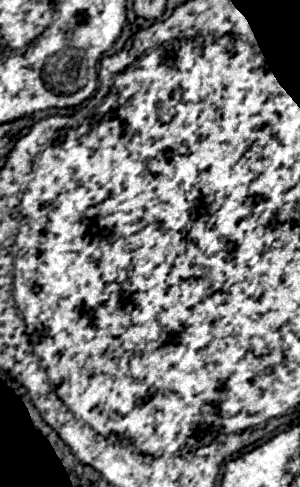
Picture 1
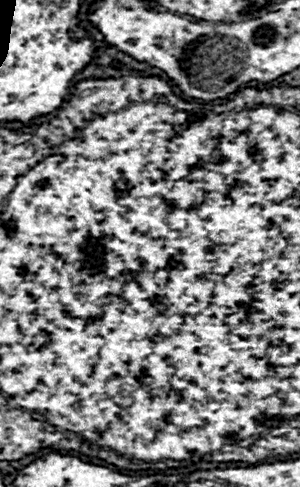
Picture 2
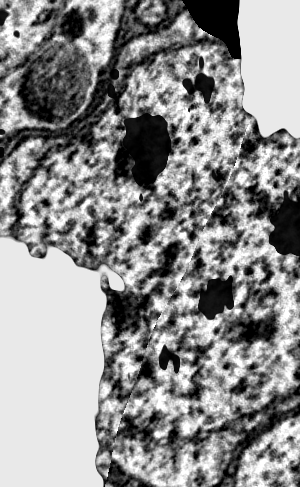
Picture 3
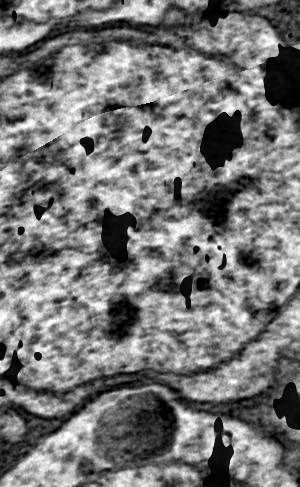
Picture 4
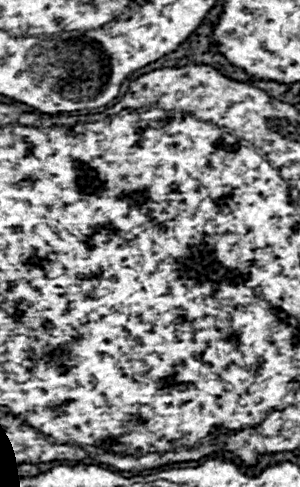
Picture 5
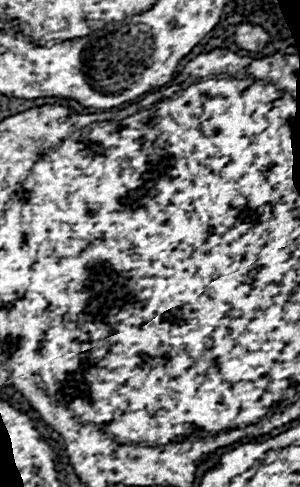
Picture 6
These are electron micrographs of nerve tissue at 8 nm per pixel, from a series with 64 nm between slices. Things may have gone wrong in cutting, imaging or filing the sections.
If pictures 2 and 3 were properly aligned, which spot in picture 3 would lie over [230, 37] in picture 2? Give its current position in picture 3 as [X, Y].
[50, 54]

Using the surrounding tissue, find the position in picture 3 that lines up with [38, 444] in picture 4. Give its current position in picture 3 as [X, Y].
[124, 12]

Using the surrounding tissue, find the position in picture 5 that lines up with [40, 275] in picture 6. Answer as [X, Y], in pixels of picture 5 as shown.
[247, 215]

